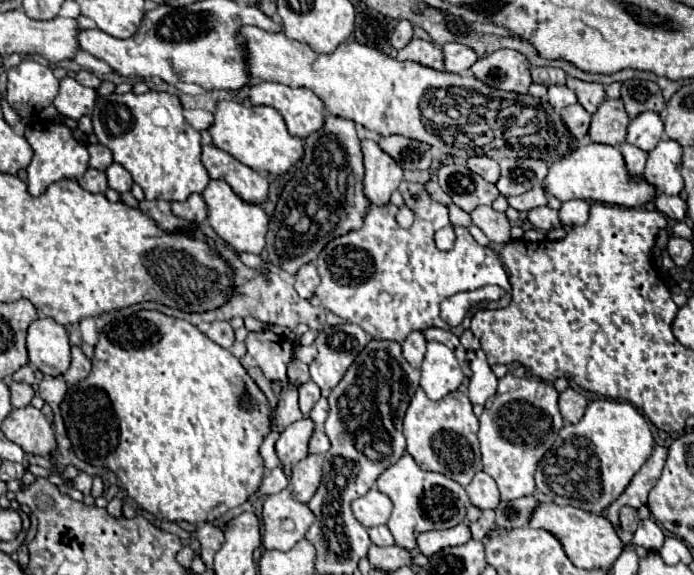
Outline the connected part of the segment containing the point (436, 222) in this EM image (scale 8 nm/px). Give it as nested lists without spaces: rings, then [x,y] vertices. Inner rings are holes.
[[[401,182],[399,184],[399,192],[403,194],[405,206],[411,208],[415,212],[415,222],[411,228],[399,228],[395,222],[395,214],[397,214],[397,206],[395,204],[387,204],[387,206],[369,206],[369,212],[363,218],[363,226],[359,230],[347,232],[345,236],[333,238],[323,252],[317,258],[317,270],[321,276],[321,284],[315,292],[315,296],[321,300],[321,306],[327,308],[329,312],[337,314],[339,318],[353,322],[357,326],[361,326],[369,336],[373,336],[375,340],[393,340],[393,342],[403,342],[407,338],[409,332],[413,330],[425,330],[431,326],[443,328],[443,330],[451,330],[453,334],[461,336],[461,332],[465,330],[465,326],[453,328],[447,322],[441,320],[439,316],[439,304],[447,298],[453,296],[457,292],[465,292],[465,290],[477,290],[481,286],[487,284],[497,284],[501,286],[507,294],[499,300],[499,302],[491,302],[491,306],[487,308],[505,308],[511,302],[511,284],[507,278],[507,272],[499,260],[499,256],[485,246],[479,246],[473,236],[469,234],[467,228],[455,228],[455,246],[449,252],[441,252],[435,246],[433,234],[445,226],[449,226],[449,210],[447,206],[433,202],[431,196],[425,192],[423,184],[413,184],[413,182]],[[413,194],[419,196],[419,200],[413,200]]]

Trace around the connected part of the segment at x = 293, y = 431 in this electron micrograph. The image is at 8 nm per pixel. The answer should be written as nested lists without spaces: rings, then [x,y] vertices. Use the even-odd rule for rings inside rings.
[[[303,418],[299,422],[293,422],[281,432],[281,438],[275,444],[275,450],[279,456],[281,468],[285,468],[285,472],[291,474],[291,468],[309,454],[307,444],[313,434],[313,428],[315,424],[309,418]]]

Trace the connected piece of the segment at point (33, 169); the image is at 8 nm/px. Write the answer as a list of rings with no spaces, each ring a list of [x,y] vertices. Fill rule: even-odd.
[[[49,120],[27,124],[25,140],[31,144],[31,148],[35,152],[31,164],[27,166],[27,174],[29,174],[27,186],[29,186],[31,196],[41,196],[47,190],[47,186],[57,180],[63,180],[63,178],[79,180],[85,174],[85,170],[89,168],[87,146],[77,142],[65,124],[55,124]]]

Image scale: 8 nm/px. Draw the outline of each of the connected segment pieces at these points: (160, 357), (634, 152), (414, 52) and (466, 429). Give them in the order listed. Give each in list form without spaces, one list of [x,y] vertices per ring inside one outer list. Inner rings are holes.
[[[141,310],[127,318],[113,320],[99,332],[99,340],[93,350],[91,362],[93,362],[91,374],[67,390],[67,396],[61,406],[61,416],[65,422],[67,436],[71,440],[75,456],[93,466],[109,468],[119,478],[119,482],[127,490],[129,498],[141,510],[157,516],[159,520],[167,520],[167,522],[189,522],[189,524],[213,522],[213,520],[221,518],[225,512],[245,504],[247,498],[257,492],[257,488],[263,480],[263,458],[259,454],[259,446],[261,446],[263,438],[271,432],[271,406],[269,406],[269,400],[265,398],[265,394],[253,382],[253,378],[241,366],[239,358],[235,358],[227,348],[221,348],[219,344],[209,340],[203,332],[199,332],[187,320],[171,318],[157,310]]]
[[[621,144],[621,154],[625,158],[625,166],[627,166],[627,172],[631,178],[639,178],[643,176],[643,168],[645,168],[645,160],[647,160],[647,154],[631,144]]]
[[[411,40],[403,50],[397,52],[397,60],[411,60],[433,70],[443,70],[441,46],[425,40]]]
[[[421,388],[411,398],[407,414],[403,418],[403,434],[407,440],[407,452],[415,458],[415,462],[431,472],[445,474],[467,486],[475,472],[481,468],[481,452],[477,440],[479,422],[473,414],[473,406],[465,394],[459,390],[449,392],[445,398],[433,402],[425,396]]]

